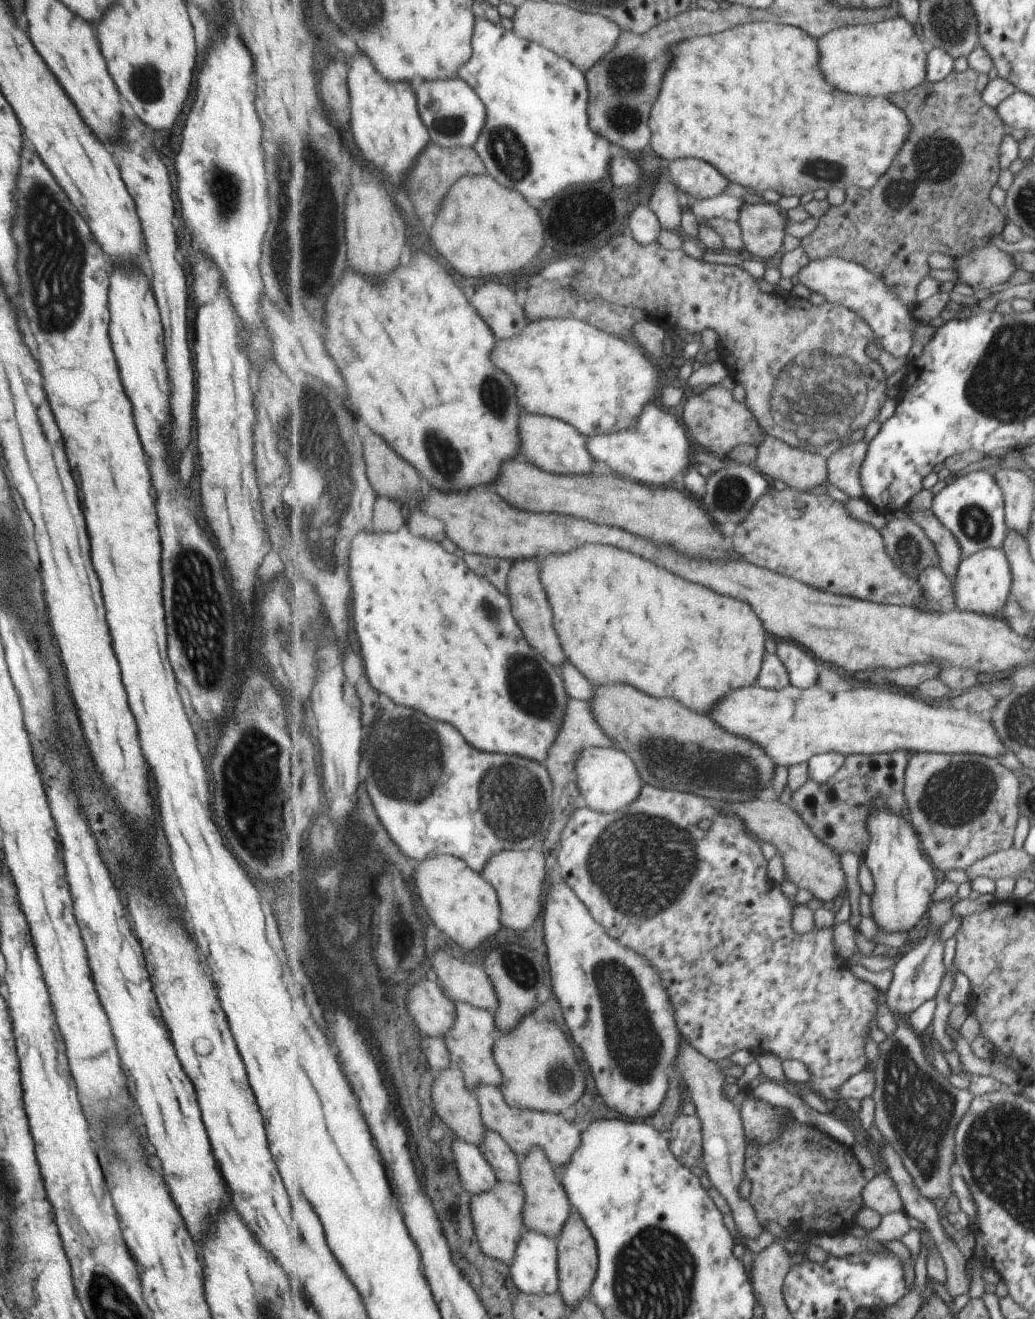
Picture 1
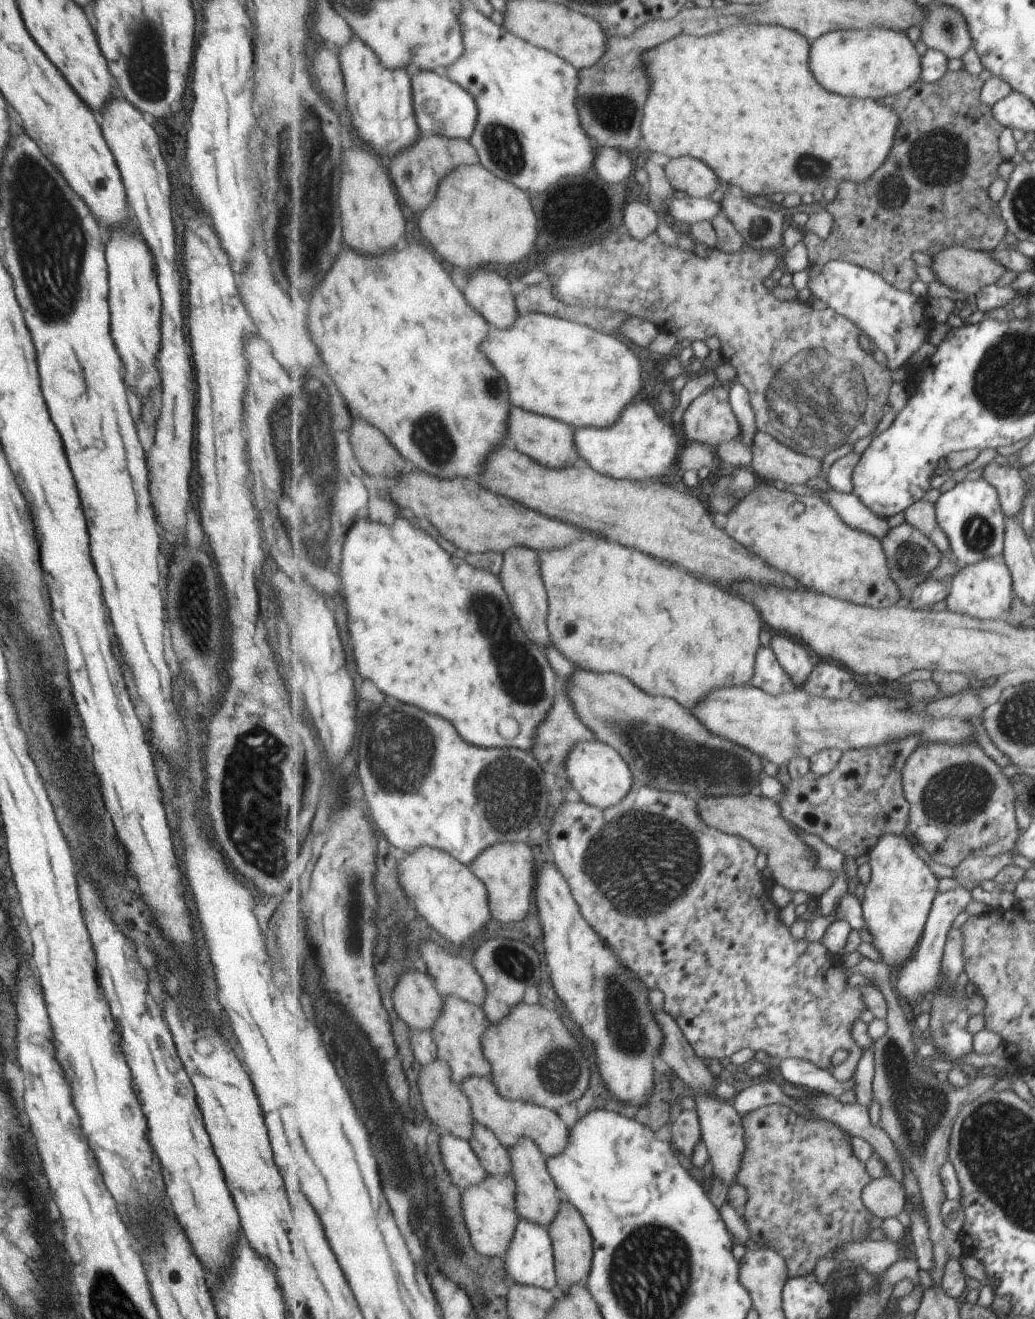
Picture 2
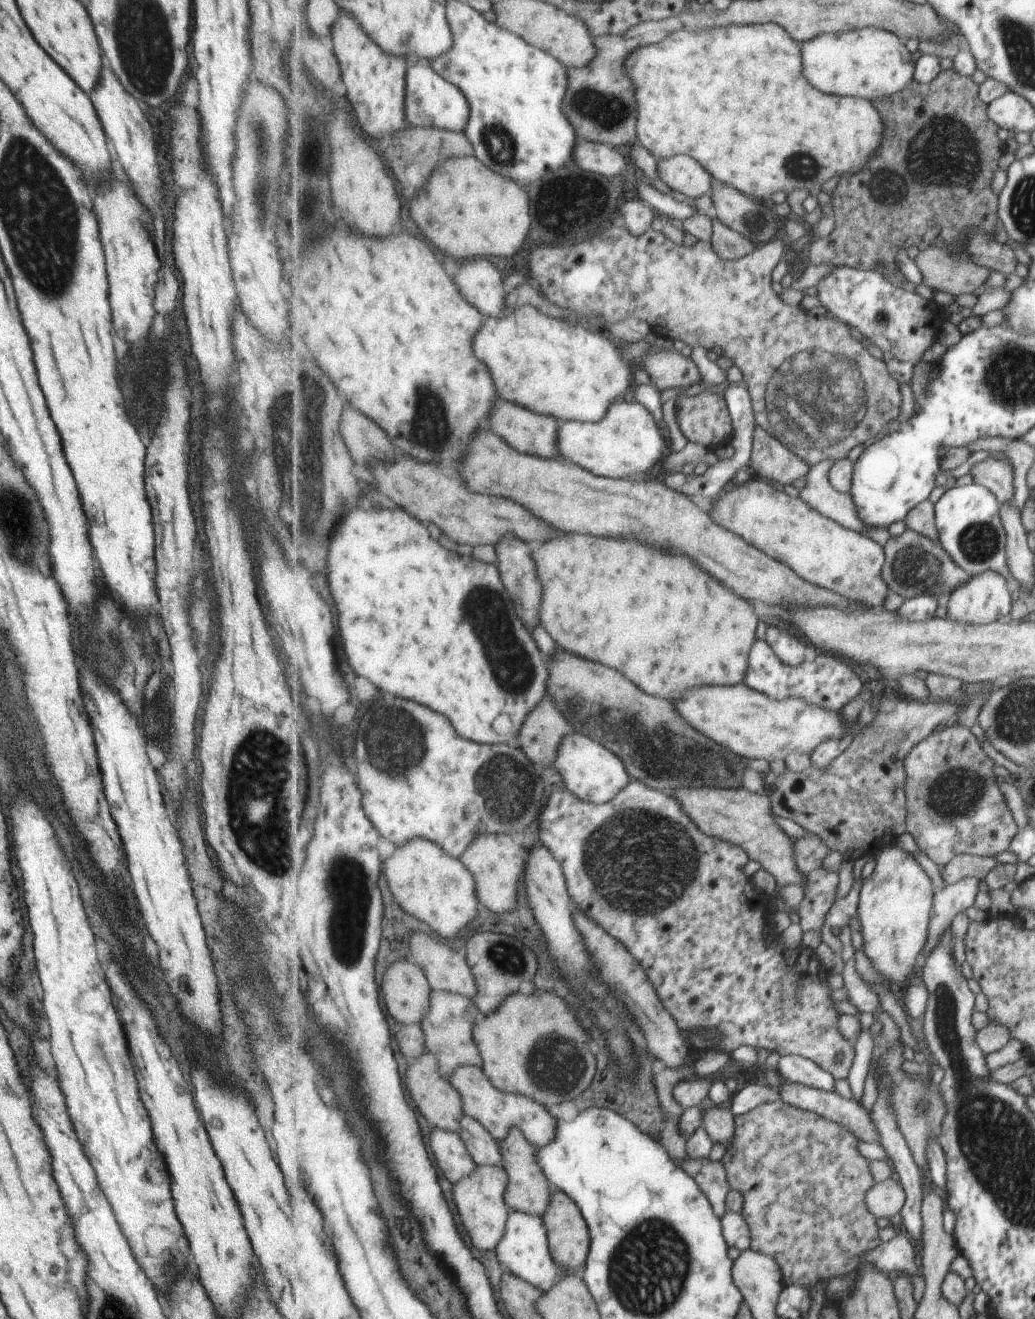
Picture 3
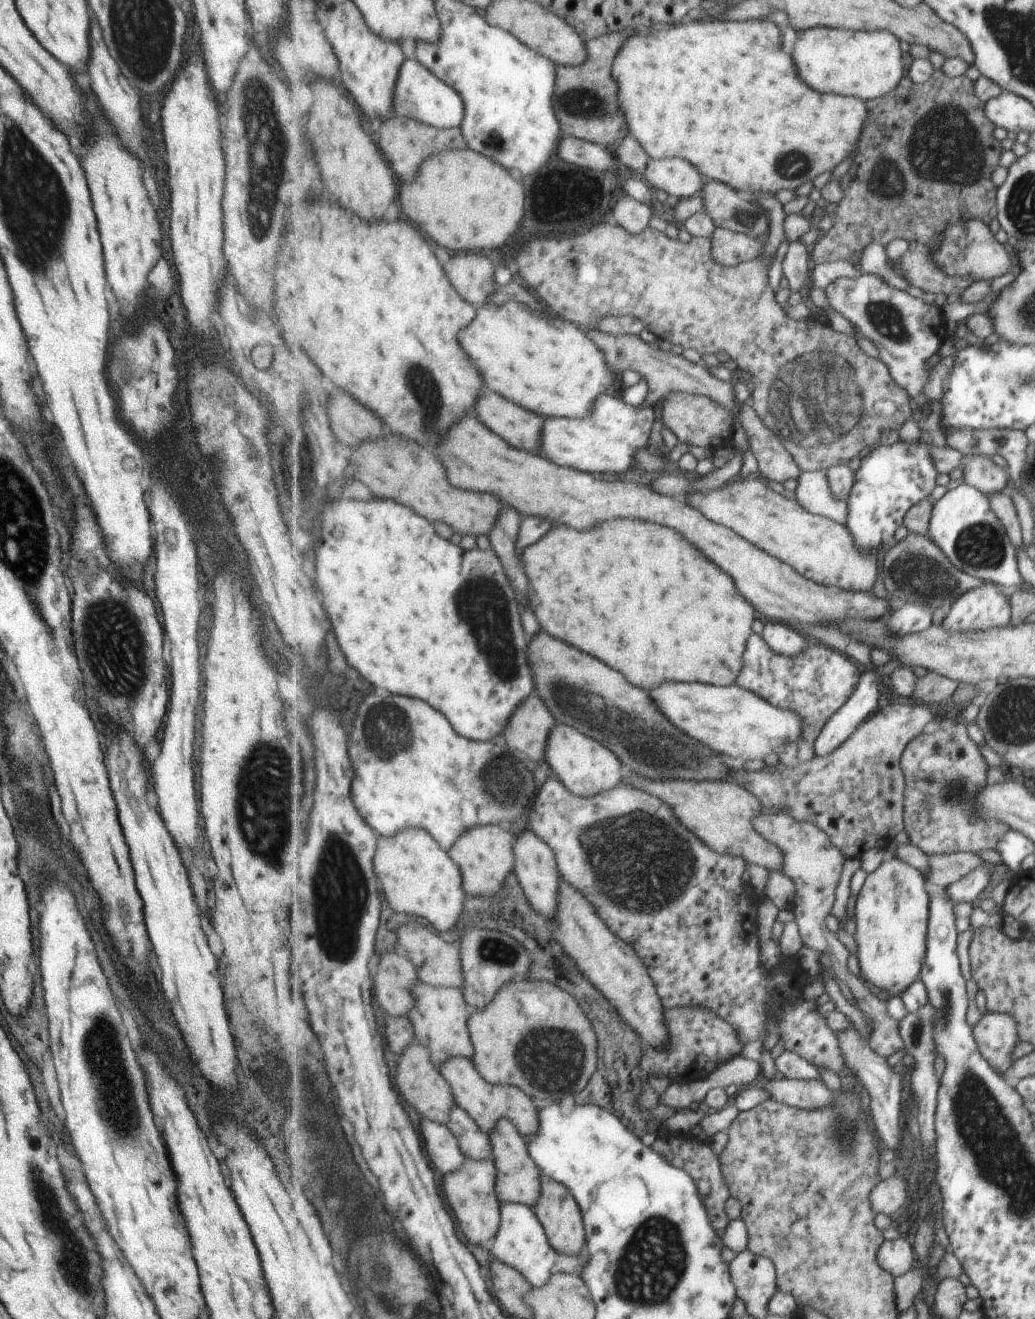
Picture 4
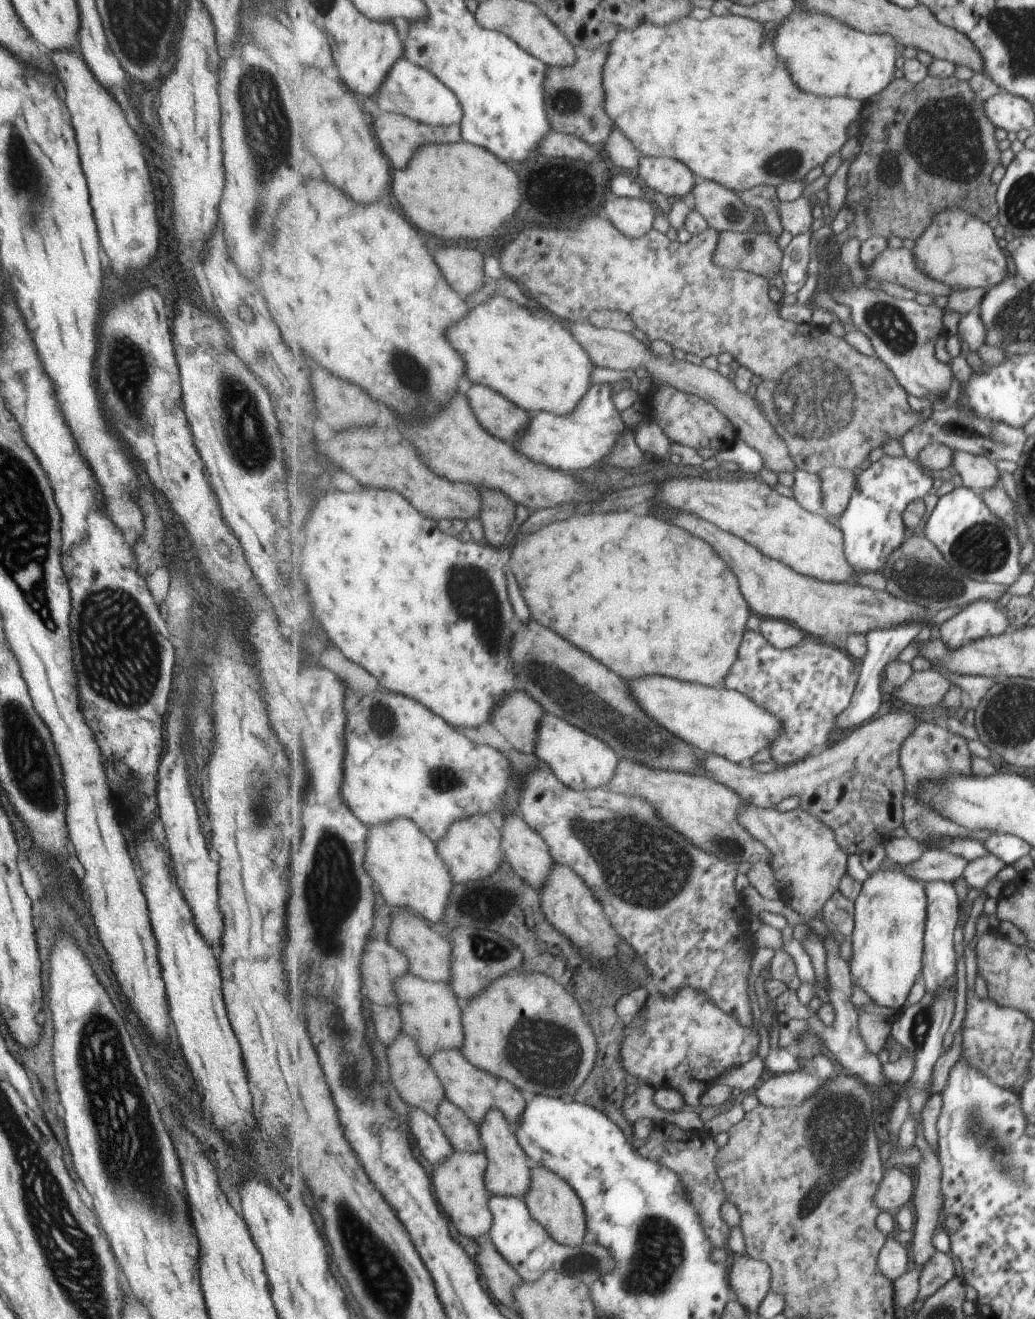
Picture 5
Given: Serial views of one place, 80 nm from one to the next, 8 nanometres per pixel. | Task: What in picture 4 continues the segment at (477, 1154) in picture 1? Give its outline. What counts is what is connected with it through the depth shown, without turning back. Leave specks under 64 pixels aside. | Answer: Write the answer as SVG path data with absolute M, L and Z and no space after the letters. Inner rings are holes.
M427 1117L420 1119L420 1134L424 1137L431 1162L445 1175L457 1170L467 1158L457 1137L446 1124Z

